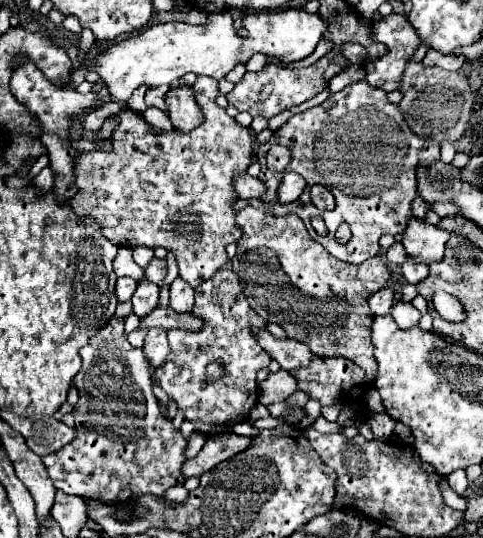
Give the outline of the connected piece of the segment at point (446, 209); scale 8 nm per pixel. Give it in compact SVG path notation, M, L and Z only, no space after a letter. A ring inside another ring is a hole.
M435 202L431 208L433 208L441 218L445 218L447 214L459 214L457 204L451 204L451 202Z

